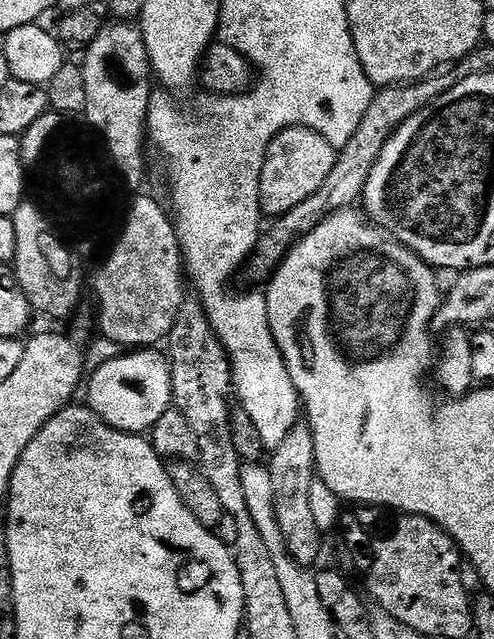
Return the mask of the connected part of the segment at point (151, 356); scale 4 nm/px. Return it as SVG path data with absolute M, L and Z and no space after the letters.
M137 348L132 352L121 352L118 358L107 359L94 374L92 371L88 375L89 409L124 434L139 436L144 430L145 433L152 431L159 416L171 409L172 372L166 355L155 351L153 348Z

